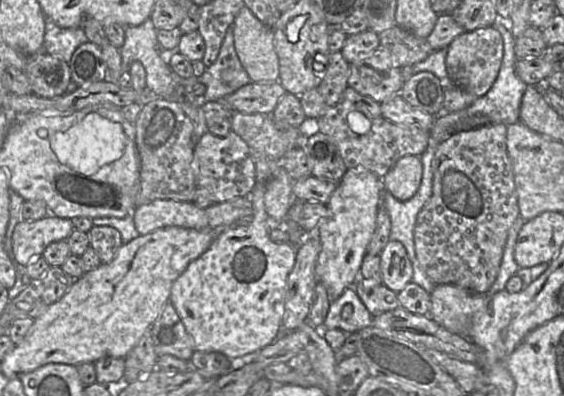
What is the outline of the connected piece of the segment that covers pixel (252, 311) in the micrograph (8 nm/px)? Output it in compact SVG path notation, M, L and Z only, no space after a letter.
M256 183L249 194L253 216L250 225L220 230L210 247L192 260L171 286L169 301L192 337L196 350L220 352L230 361L259 352L283 335L282 316L287 278L295 265L298 246L290 242L276 243L270 239L269 225L272 222L264 207L265 192L266 184Z

